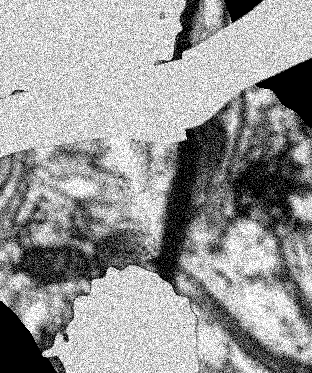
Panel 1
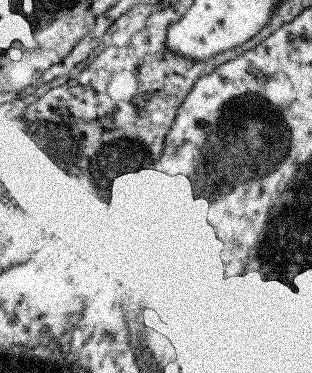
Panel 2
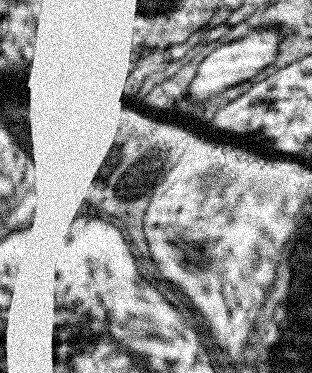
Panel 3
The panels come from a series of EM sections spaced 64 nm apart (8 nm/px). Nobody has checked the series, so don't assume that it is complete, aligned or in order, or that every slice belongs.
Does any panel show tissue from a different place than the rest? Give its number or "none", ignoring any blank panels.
none

